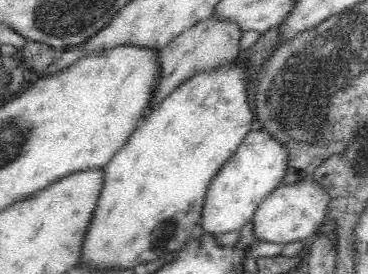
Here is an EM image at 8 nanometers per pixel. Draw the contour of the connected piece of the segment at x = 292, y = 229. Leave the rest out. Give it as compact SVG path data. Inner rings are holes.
M313 178L277 186L257 207L251 219L254 241L284 246L311 237L323 225L329 203L330 197L327 190L317 184Z

